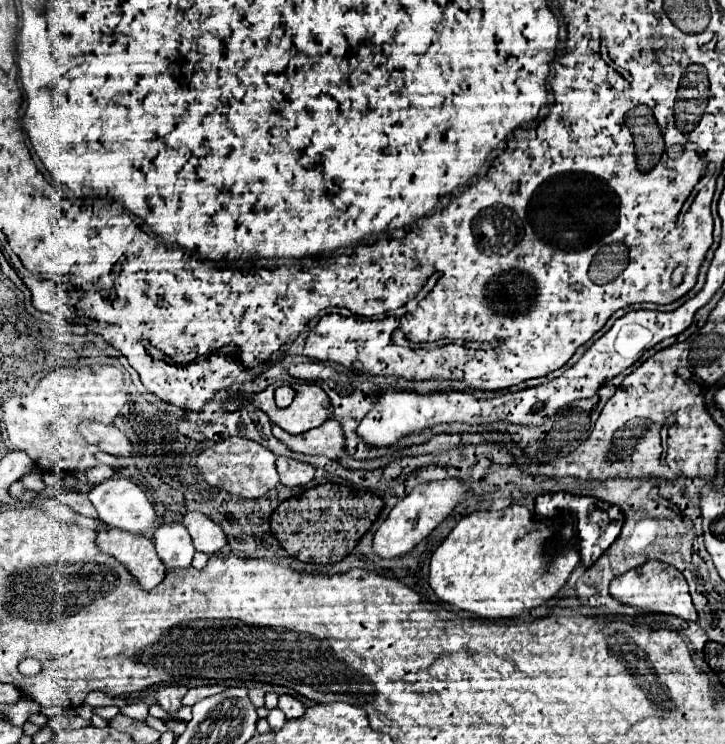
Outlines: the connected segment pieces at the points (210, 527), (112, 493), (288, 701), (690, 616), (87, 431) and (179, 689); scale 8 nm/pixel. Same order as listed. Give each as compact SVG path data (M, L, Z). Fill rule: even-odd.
M187 512L183 516L183 526L189 530L193 546L199 552L215 554L227 544L225 532L201 512Z
M109 478L109 480L93 486L87 496L89 496L91 504L97 508L99 520L103 520L105 524L109 524L113 528L135 532L135 534L145 534L145 536L153 534L155 520L157 520L153 504L147 500L145 492L129 478Z
M283 694L283 696L279 696L279 710L285 714L287 720L293 720L305 712L305 706L297 698Z
M647 560L645 564L617 576L611 582L611 596L623 604L637 606L643 610L673 614L673 616L679 616L683 620L697 620L697 612L695 612L695 606L691 602L691 594L689 594L689 588L687 588L683 574L675 566L665 564L665 562Z
M81 422L79 434L89 442L101 448L107 454L113 456L131 456L131 442L123 432L119 432L115 426L101 424L101 422Z
M161 686L157 692L157 704L167 712L175 712L181 708L181 698L185 692L185 686Z

